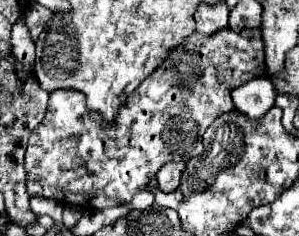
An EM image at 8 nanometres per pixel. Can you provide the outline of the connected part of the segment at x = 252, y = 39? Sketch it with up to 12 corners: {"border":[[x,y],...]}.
{"border":[[259,28],[167,54],[115,126],[53,90],[29,196],[131,202],[265,70]]}

